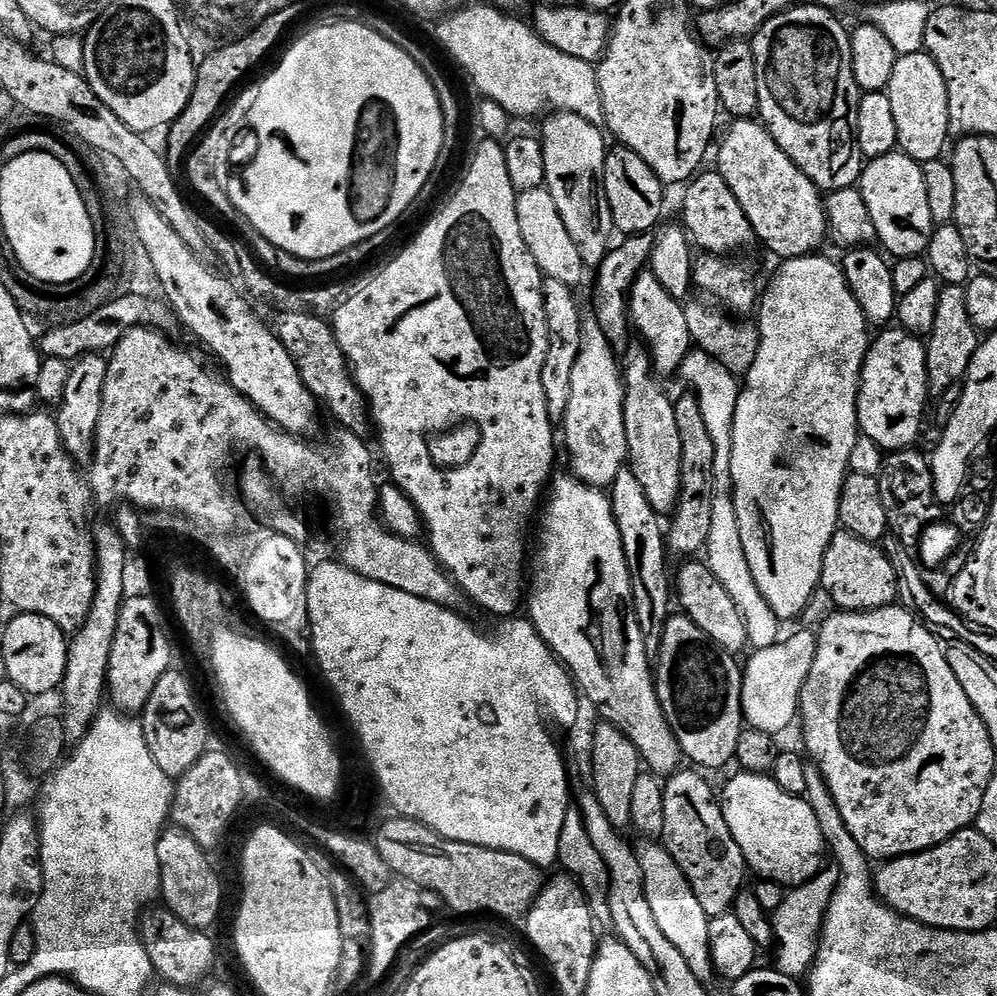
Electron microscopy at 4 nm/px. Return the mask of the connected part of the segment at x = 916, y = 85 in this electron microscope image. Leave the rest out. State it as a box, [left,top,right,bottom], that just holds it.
[886,50,950,165]

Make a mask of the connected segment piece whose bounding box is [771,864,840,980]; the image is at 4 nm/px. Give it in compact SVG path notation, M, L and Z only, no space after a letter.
M834 864L827 865L810 882L791 889L785 895L779 908L772 913L772 933L774 949L776 948L774 967L777 972L795 980L807 977L816 957L816 948L819 944L820 932L824 925L825 914L828 912L829 902L833 898L834 890L839 887L839 883L839 867Z

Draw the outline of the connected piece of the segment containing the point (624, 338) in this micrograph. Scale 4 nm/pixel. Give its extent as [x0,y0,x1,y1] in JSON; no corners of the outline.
[592,234,654,350]

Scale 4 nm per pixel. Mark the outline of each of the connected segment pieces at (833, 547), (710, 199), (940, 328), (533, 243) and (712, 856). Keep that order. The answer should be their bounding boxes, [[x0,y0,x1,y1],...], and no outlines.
[[819,531,897,612],[682,171,754,254],[926,286,981,396],[516,186,586,285],[662,770,746,918]]

